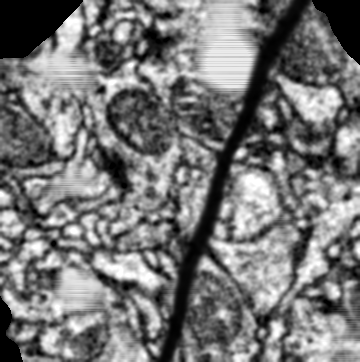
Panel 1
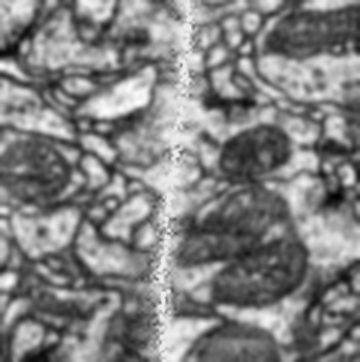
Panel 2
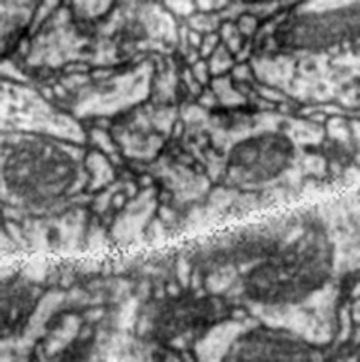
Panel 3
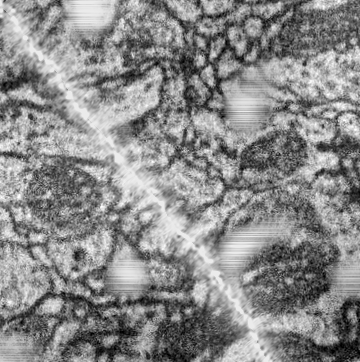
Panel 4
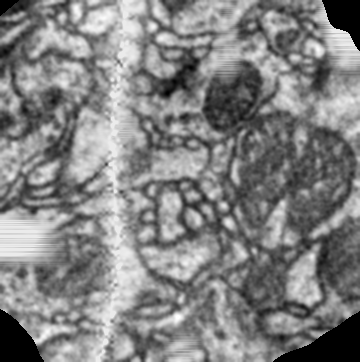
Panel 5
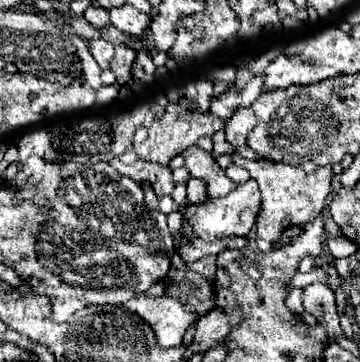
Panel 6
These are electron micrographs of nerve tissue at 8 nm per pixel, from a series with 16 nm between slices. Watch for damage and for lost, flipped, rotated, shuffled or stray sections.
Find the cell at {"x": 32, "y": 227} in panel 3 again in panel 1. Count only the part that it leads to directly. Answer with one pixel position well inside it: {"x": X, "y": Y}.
{"x": 262, "y": 266}

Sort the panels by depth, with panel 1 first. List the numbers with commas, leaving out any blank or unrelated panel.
1, 6, 5, 2, 4, 3

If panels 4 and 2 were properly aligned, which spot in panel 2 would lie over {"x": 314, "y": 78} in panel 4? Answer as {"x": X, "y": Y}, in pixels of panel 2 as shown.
{"x": 306, "y": 77}

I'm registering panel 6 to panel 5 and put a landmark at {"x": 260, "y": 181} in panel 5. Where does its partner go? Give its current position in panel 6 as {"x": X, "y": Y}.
{"x": 122, "y": 216}

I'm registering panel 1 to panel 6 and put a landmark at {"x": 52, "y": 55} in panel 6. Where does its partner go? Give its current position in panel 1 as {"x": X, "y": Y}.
{"x": 21, "y": 141}

